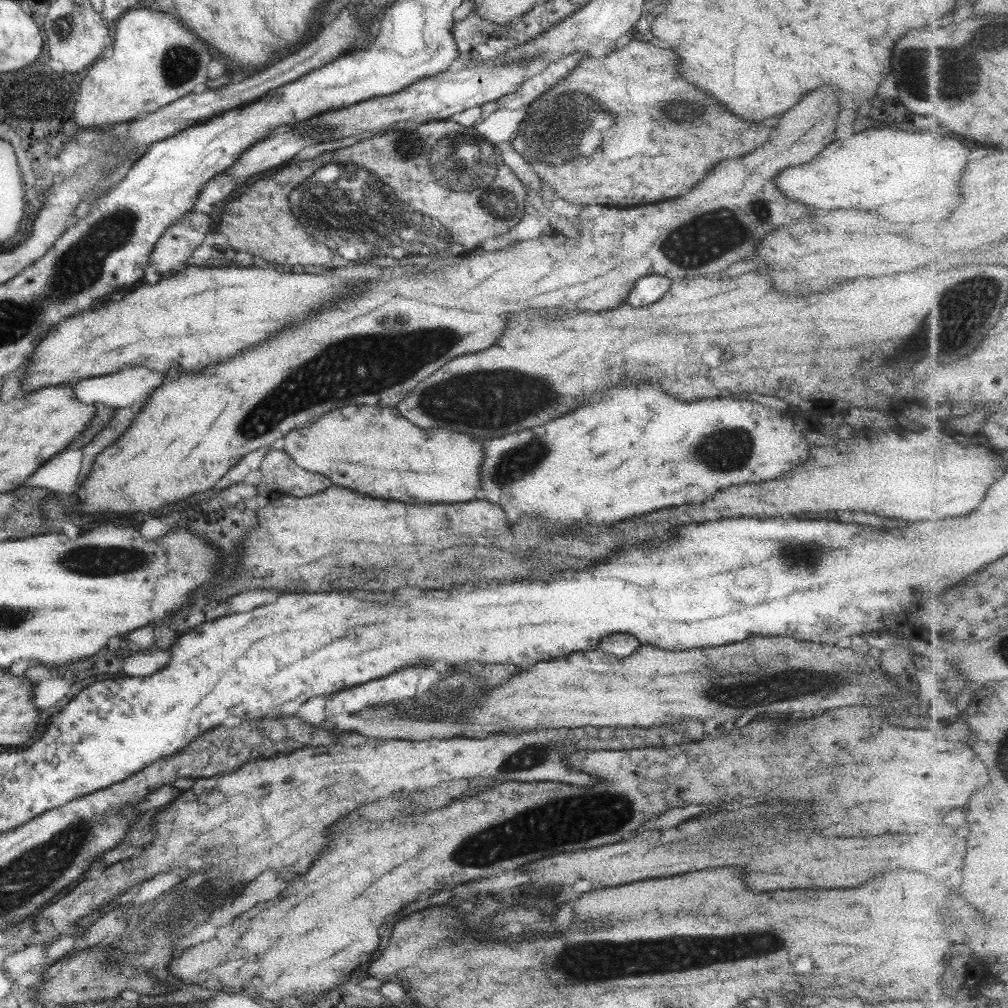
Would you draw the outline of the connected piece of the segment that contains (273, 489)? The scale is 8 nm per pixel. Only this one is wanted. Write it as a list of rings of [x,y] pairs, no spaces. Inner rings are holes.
[[[271,450],[263,456],[256,485],[262,503],[274,497],[305,497],[321,492],[332,484],[326,476],[318,475],[293,464],[283,450]]]

